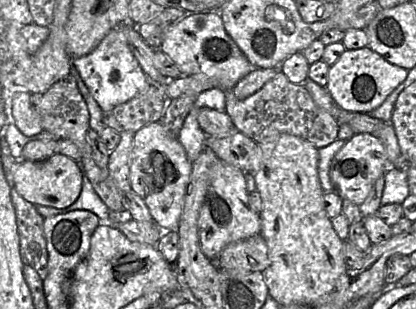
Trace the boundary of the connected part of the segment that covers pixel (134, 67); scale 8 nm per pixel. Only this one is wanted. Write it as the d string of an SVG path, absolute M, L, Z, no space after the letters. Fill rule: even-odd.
M122 26L112 29L89 54L72 58L71 63L103 112L110 111L116 106L146 92L151 86L150 80L129 48ZM113 72L119 74L119 79L116 82L111 80Z

